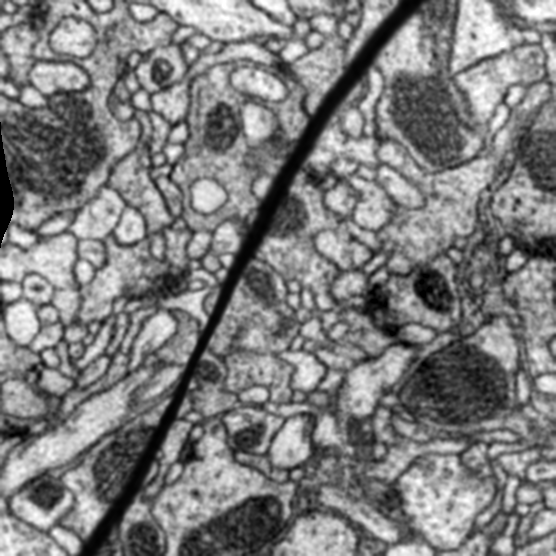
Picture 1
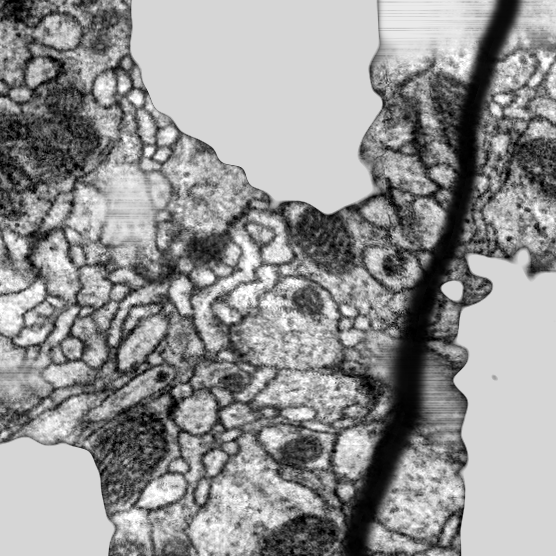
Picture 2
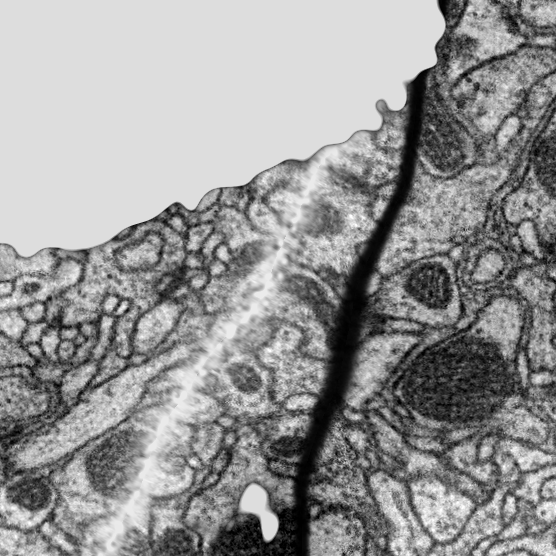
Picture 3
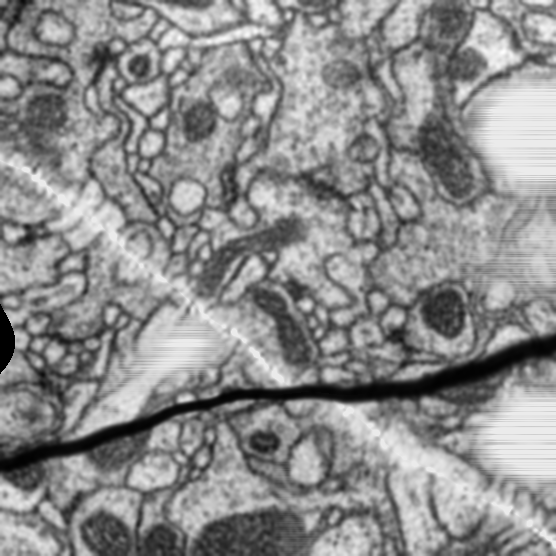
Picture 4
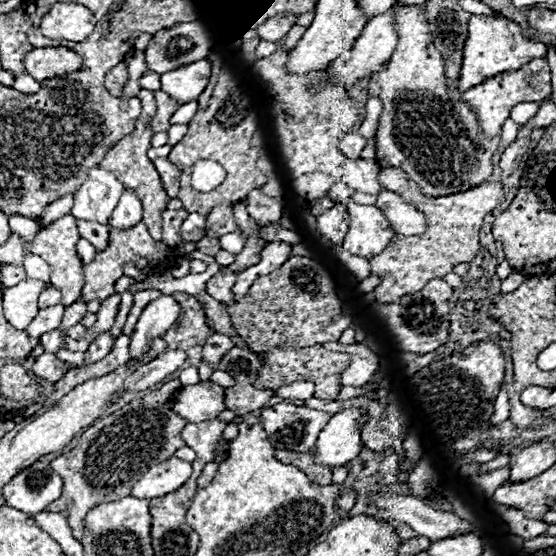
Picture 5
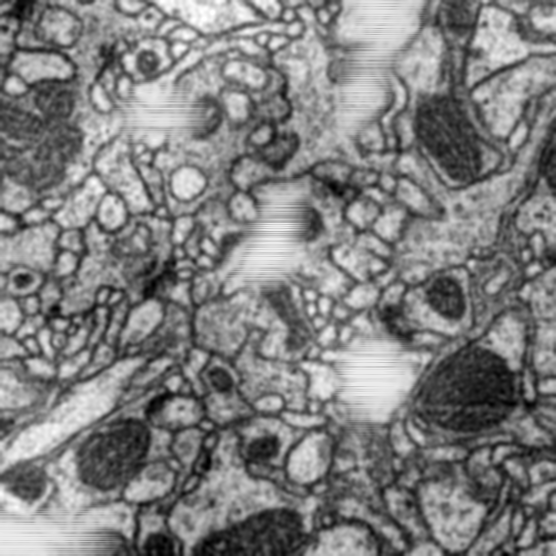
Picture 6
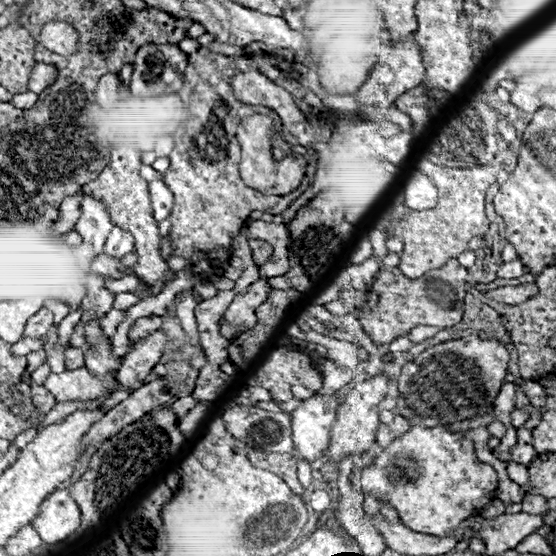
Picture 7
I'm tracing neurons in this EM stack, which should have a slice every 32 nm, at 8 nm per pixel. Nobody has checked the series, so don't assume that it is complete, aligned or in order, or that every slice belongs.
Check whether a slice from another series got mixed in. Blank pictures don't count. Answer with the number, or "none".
none

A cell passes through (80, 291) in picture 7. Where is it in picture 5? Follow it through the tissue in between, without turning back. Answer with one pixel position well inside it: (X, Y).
(56, 244)

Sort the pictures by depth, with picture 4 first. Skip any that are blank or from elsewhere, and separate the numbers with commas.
4, 3, 6, 1, 5, 2, 7

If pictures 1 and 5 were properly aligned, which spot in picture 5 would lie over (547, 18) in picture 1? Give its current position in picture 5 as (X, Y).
(555, 32)

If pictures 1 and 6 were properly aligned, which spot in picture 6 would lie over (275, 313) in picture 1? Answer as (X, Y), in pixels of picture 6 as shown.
(290, 322)

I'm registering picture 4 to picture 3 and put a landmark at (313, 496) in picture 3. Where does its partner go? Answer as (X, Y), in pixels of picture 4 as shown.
(333, 504)

